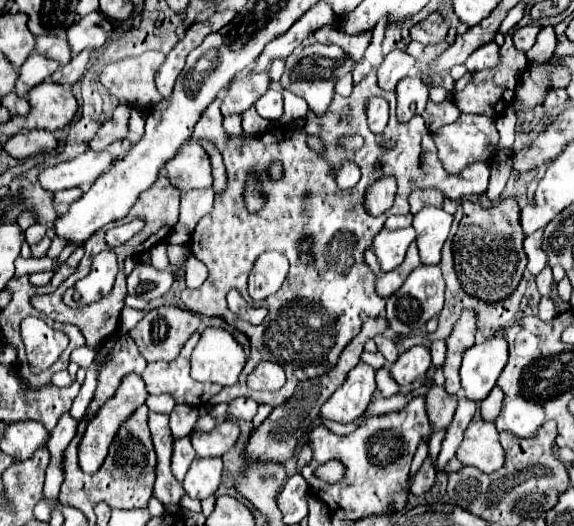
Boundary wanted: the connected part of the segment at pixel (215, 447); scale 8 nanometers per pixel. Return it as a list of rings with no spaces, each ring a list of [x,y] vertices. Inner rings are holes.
[[[224,420],[216,424],[210,432],[192,432],[192,446],[198,456],[222,456],[226,454],[240,434],[240,428],[234,420]]]

